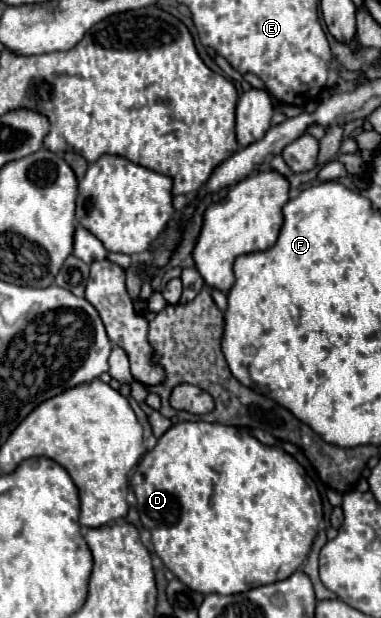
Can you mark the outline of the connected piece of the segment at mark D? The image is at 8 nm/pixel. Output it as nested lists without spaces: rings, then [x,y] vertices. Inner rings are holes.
[[[201,420],[184,421],[171,426],[159,438],[157,446],[151,452],[147,452],[145,458],[141,458],[141,462],[137,464],[137,470],[133,474],[131,486],[133,486],[133,492],[137,496],[137,512],[139,512],[141,524],[151,532],[151,542],[155,546],[157,556],[185,586],[189,586],[201,594],[211,594],[211,592],[239,594],[239,592],[245,592],[245,590],[255,588],[255,586],[263,586],[263,584],[271,584],[271,582],[289,578],[307,560],[307,556],[311,552],[311,544],[317,536],[319,522],[323,518],[321,496],[319,496],[317,488],[311,490],[311,484],[307,482],[304,467],[292,455],[285,452],[283,448],[273,448],[273,446],[261,444],[257,438],[253,438],[247,432],[241,432],[233,426],[223,426],[217,422],[209,424],[209,422]]]

